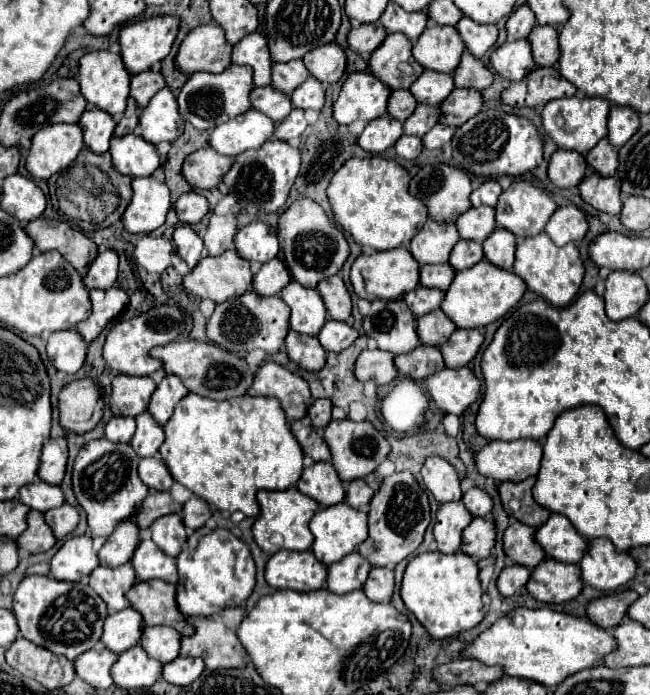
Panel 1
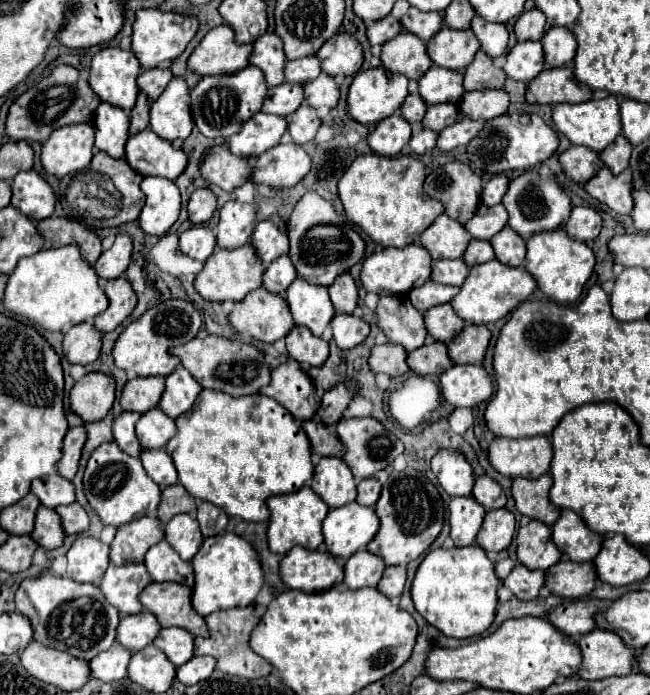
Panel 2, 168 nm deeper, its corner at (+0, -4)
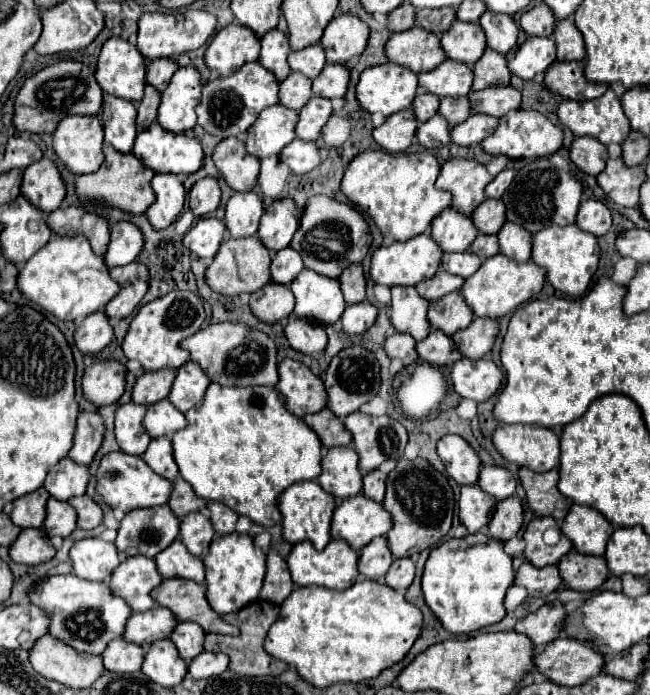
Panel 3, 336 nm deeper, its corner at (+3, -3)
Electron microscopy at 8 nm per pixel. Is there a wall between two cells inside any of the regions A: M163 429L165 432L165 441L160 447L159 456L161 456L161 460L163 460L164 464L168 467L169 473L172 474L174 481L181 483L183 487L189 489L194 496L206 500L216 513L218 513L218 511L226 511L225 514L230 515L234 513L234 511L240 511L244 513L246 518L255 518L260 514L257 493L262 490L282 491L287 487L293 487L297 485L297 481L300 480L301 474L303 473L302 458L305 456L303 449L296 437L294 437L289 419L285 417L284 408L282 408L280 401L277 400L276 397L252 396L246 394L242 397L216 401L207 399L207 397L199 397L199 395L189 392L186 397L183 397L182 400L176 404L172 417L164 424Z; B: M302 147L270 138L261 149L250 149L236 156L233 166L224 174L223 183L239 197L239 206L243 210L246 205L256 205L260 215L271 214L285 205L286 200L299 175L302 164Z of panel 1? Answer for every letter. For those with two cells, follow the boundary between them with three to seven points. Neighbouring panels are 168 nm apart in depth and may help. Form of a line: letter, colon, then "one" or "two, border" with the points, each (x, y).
A: one
B: one

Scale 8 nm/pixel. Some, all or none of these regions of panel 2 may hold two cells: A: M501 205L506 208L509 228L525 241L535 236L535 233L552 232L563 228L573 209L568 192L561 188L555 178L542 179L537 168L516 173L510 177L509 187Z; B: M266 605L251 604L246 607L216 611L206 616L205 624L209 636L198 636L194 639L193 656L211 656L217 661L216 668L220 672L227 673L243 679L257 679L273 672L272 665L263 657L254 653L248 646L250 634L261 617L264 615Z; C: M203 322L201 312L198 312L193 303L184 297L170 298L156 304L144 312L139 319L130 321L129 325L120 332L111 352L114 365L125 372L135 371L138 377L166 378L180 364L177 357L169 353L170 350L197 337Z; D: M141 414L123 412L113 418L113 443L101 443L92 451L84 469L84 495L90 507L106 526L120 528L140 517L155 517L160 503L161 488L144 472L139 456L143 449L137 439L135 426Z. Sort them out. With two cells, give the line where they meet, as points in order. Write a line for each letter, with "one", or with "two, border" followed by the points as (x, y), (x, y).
A: one
B: one
C: one
D: two, border (114, 442), (121, 450), (138, 457)

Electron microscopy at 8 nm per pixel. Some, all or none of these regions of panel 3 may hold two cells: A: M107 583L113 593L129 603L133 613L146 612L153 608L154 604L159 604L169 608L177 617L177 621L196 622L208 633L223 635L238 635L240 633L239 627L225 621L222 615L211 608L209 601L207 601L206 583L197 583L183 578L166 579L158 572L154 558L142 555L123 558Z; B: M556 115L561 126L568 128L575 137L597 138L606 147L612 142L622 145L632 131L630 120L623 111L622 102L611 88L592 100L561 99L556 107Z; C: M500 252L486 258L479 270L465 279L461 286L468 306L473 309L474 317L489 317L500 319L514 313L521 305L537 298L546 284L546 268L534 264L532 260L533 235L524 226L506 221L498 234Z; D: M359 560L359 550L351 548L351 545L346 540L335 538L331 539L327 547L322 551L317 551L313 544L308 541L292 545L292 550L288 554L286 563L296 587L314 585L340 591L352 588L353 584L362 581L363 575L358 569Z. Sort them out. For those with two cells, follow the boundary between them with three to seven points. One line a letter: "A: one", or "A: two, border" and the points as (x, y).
A: two, border (165, 578), (151, 591), (151, 596), (156, 603)
B: one
C: two, border (500, 251), (521, 262), (529, 258), (531, 259)
D: one

